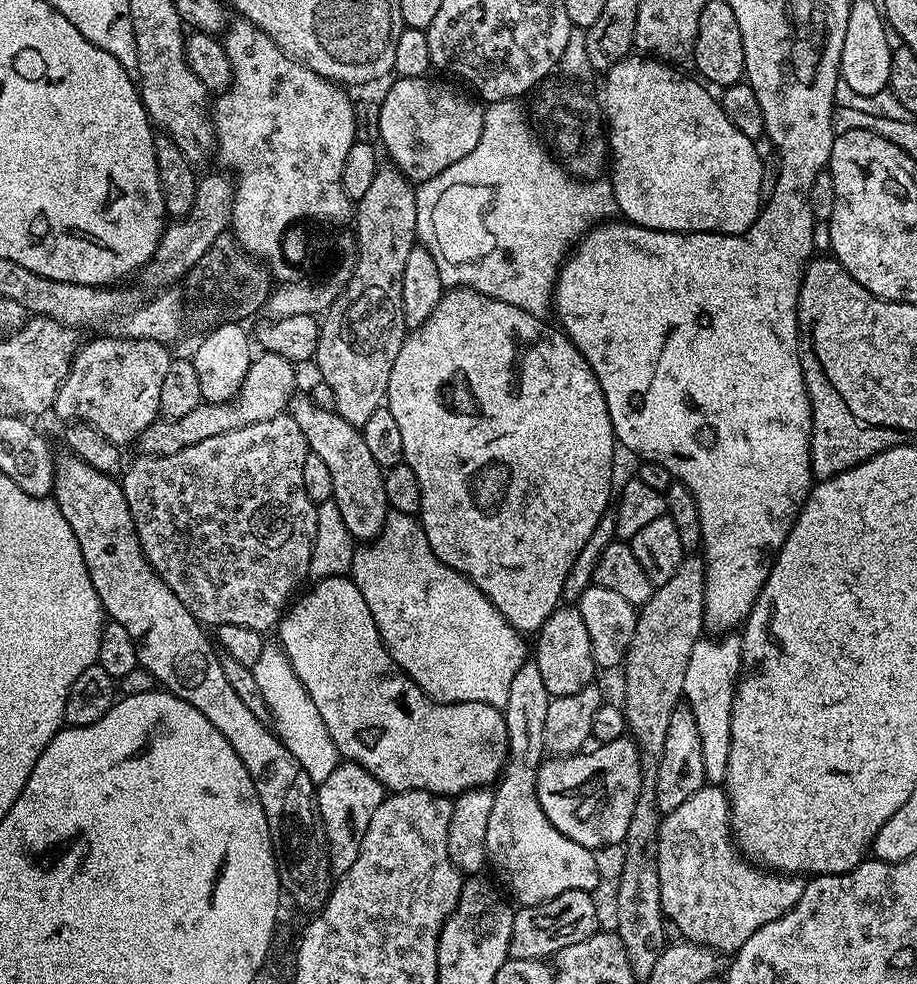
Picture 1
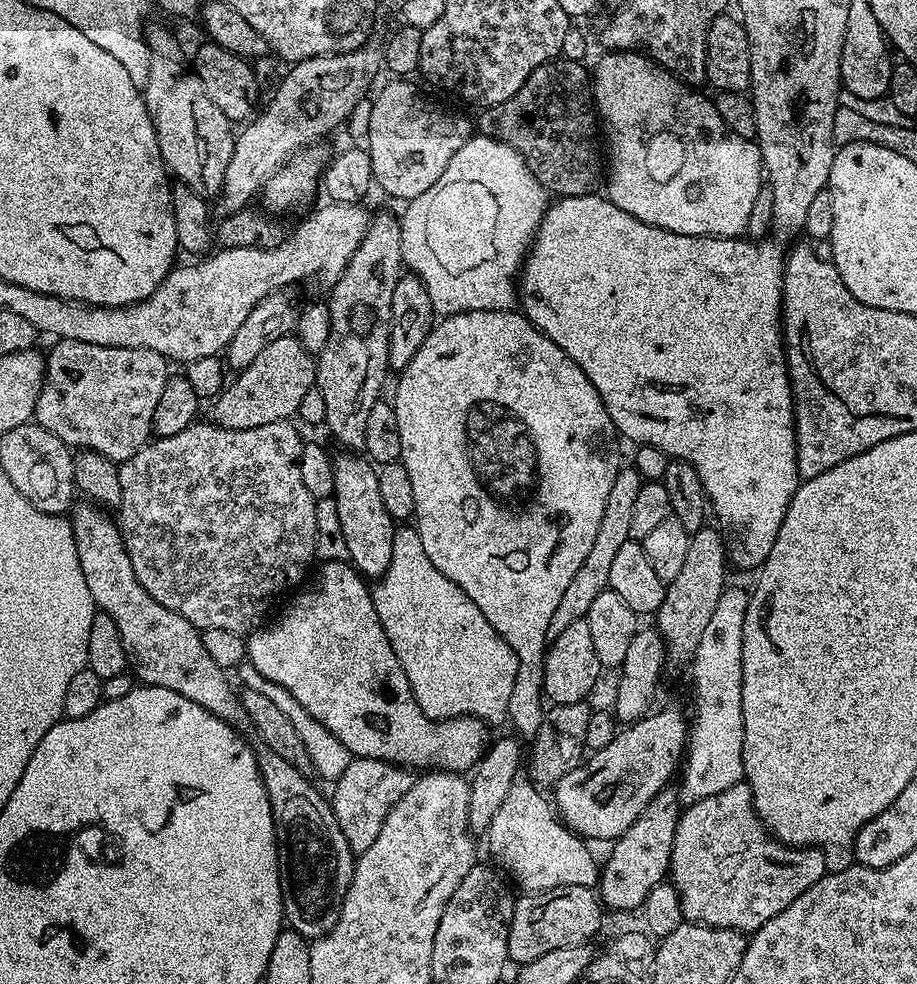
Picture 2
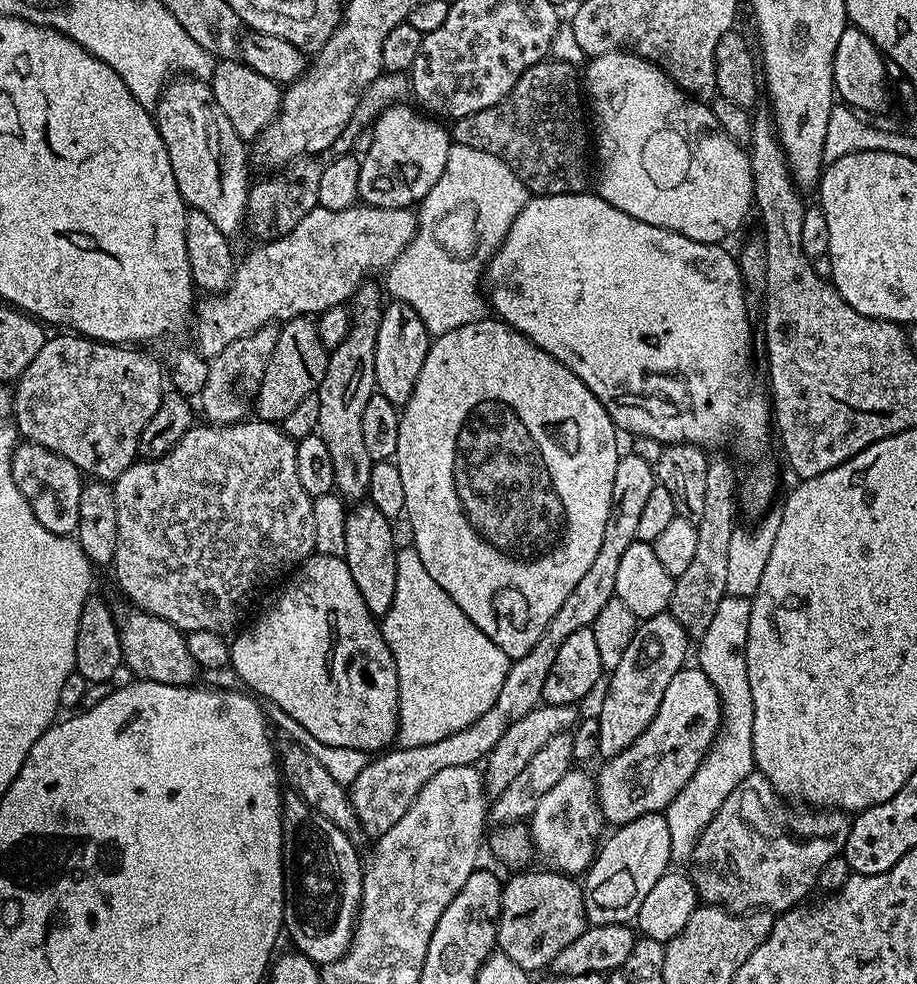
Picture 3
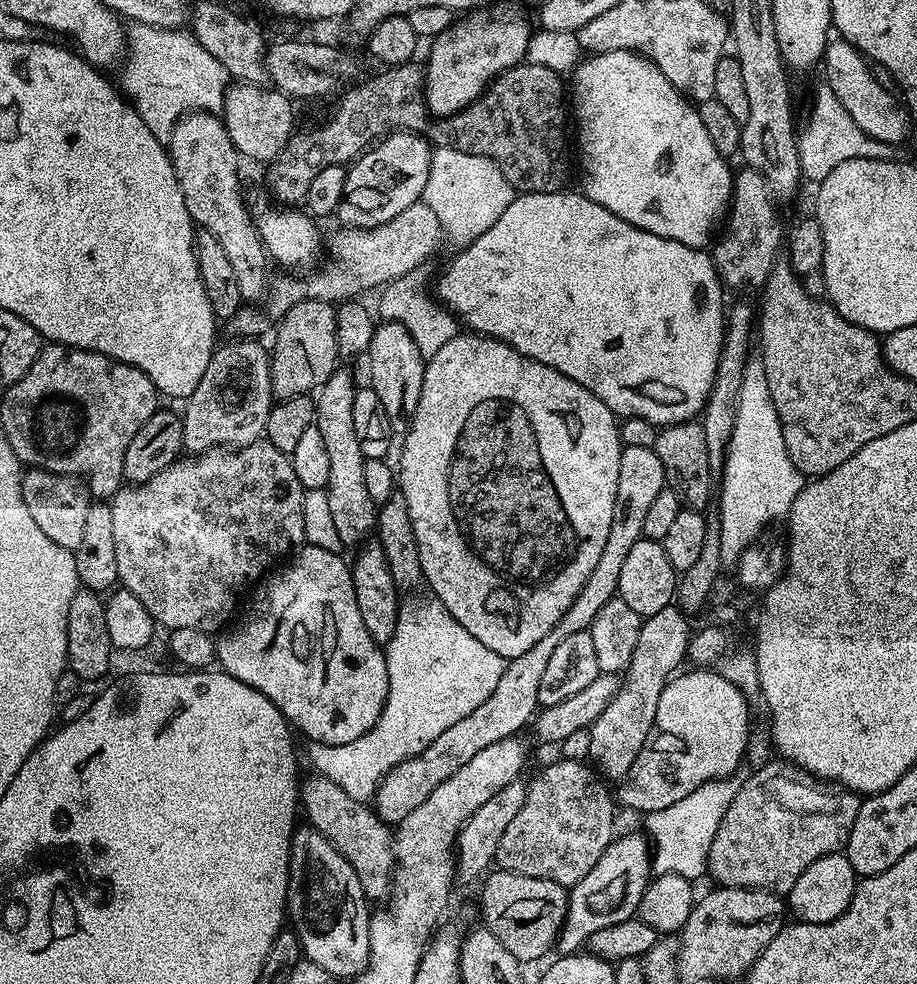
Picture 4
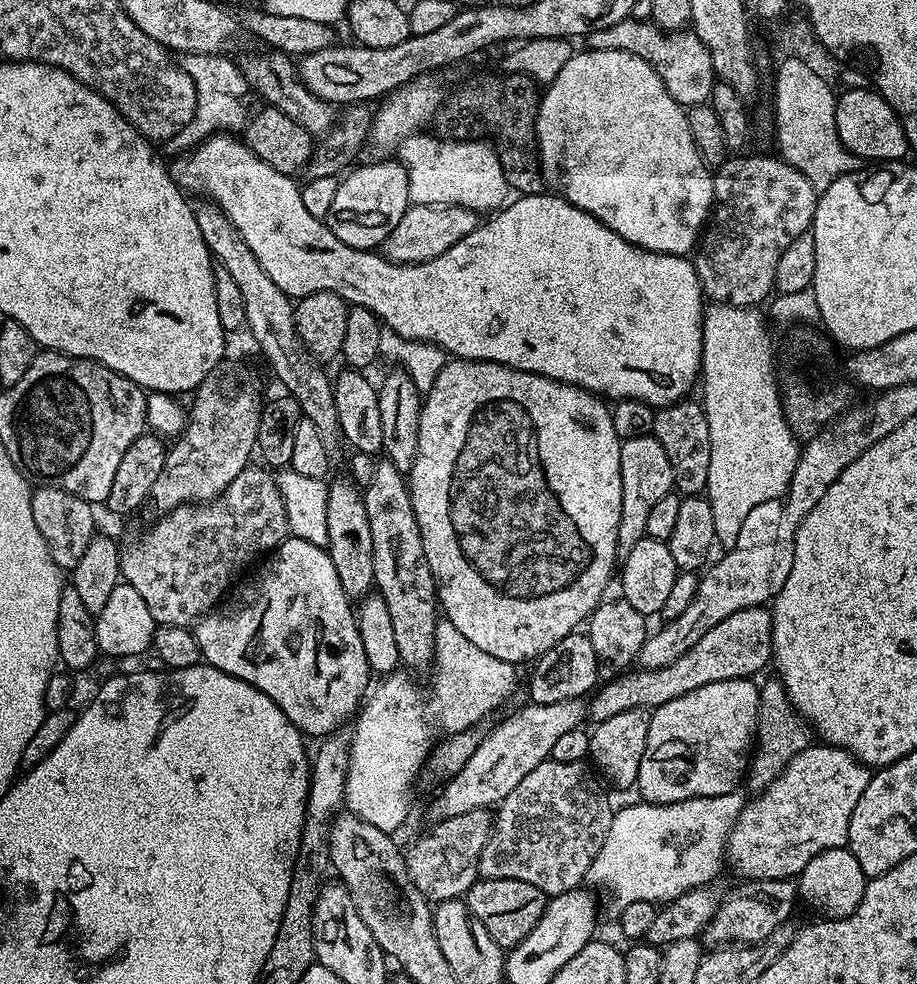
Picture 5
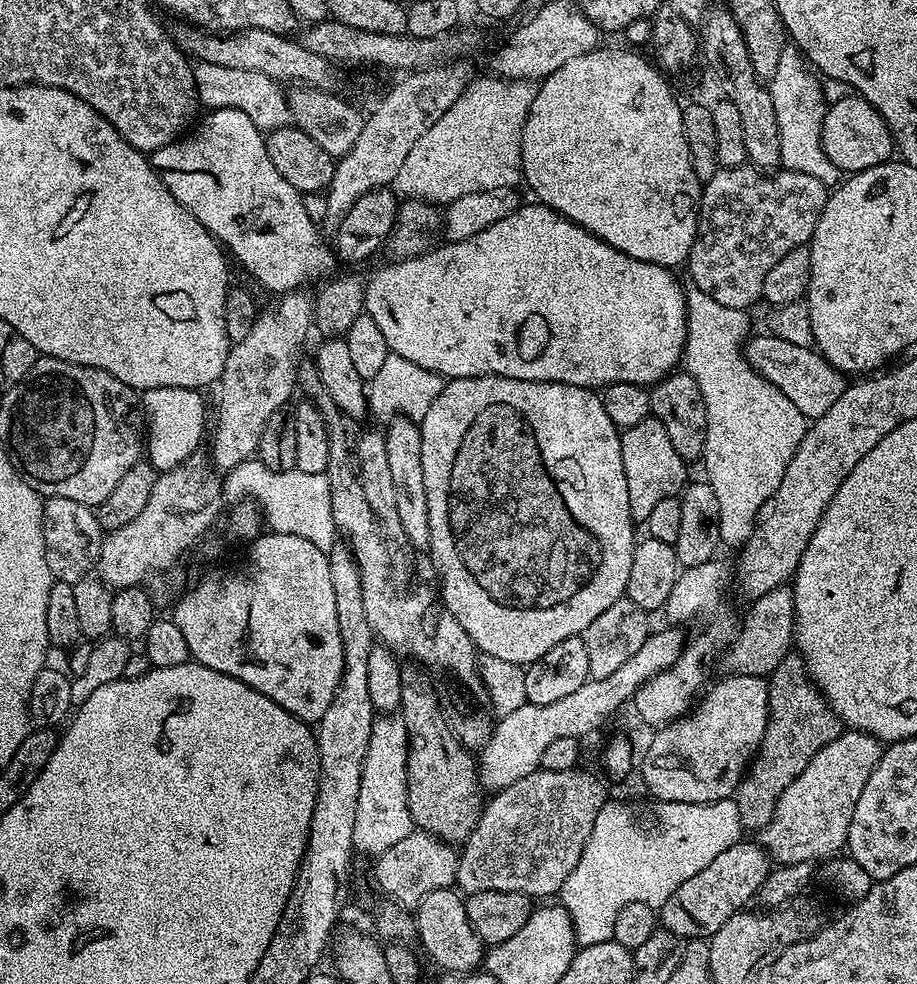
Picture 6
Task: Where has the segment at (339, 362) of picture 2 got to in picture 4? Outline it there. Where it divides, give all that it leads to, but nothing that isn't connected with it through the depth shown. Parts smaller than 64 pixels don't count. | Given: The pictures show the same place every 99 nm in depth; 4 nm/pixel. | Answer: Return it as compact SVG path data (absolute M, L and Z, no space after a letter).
M338 370L314 396L314 427L322 430L322 443L326 446L326 455L330 457L330 482L326 489L330 498L330 514L334 530L338 530L338 538L344 546L359 545L365 539L363 536L375 529L378 515L378 506L366 490L365 458L362 446L358 446L358 434L354 430L354 394L357 387L357 381L352 381L350 373Z

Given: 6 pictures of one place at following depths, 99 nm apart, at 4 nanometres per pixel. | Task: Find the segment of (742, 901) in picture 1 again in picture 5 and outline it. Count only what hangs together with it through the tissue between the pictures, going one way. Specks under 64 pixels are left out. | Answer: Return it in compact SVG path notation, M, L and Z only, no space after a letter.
M823 742L817 745L817 748L816 745L809 746L794 754L780 777L769 788L753 795L738 814L728 835L726 864L745 881L792 880L815 855L847 845L850 814L854 814L854 806L858 806L858 798L862 798L862 790L866 790L872 780L872 772L867 764L860 763L844 748L833 748Z

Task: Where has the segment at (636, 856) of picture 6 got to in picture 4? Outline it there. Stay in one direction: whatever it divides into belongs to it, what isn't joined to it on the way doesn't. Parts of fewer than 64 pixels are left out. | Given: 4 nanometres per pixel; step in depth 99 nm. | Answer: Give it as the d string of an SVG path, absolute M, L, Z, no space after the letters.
M737 770L730 776L721 776L719 780L711 780L691 794L686 794L674 806L666 806L666 810L647 813L648 829L646 835L654 849L652 853L652 870L656 874L676 874L691 882L698 881L708 871L708 855L714 843L714 834L718 834L718 822L722 822L722 814L734 802L738 790L742 790L746 776Z

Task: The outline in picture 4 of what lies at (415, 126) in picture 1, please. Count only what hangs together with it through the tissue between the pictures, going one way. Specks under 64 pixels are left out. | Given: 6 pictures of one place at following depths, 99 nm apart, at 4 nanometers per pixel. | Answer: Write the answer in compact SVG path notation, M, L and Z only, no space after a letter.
M397 130L383 137L348 168L346 190L342 194L342 202L336 207L335 219L340 219L339 223L349 228L373 228L382 226L382 222L390 222L390 218L397 214L402 214L406 206L414 206L423 197L426 178L430 174L432 153L429 141L415 132Z

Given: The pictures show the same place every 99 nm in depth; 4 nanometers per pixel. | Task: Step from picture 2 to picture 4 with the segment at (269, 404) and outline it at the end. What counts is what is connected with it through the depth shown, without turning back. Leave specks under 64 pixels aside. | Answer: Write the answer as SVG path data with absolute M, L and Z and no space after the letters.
M303 300L294 306L285 316L279 317L276 328L276 341L270 344L272 369L272 394L277 401L295 396L315 393L338 371L336 360L341 359L336 341L336 308L326 300Z

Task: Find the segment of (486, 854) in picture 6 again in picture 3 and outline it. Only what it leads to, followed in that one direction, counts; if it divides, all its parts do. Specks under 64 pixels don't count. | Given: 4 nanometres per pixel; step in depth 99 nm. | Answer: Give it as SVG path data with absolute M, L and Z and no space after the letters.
M571 768L538 800L538 806L529 817L528 829L535 853L541 855L549 867L565 875L578 876L585 873L595 859L605 824L595 779L578 768Z

